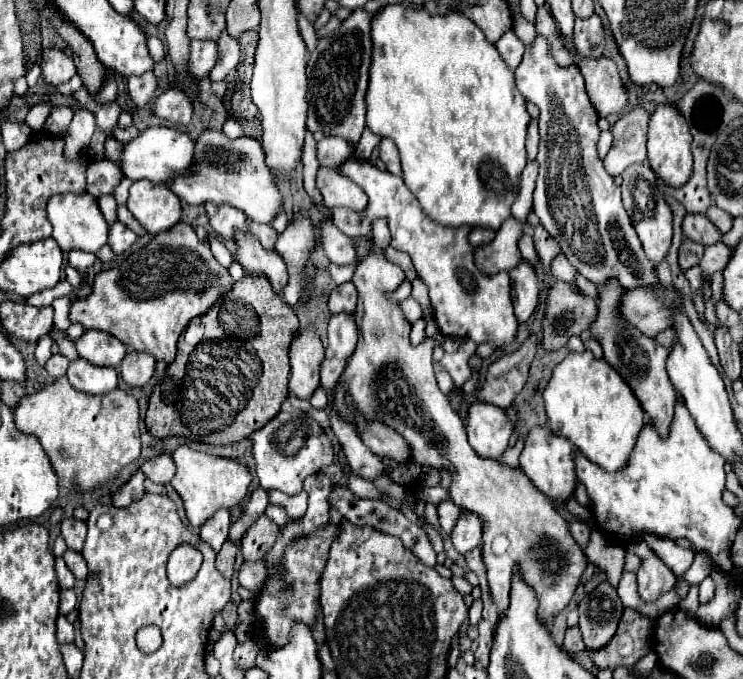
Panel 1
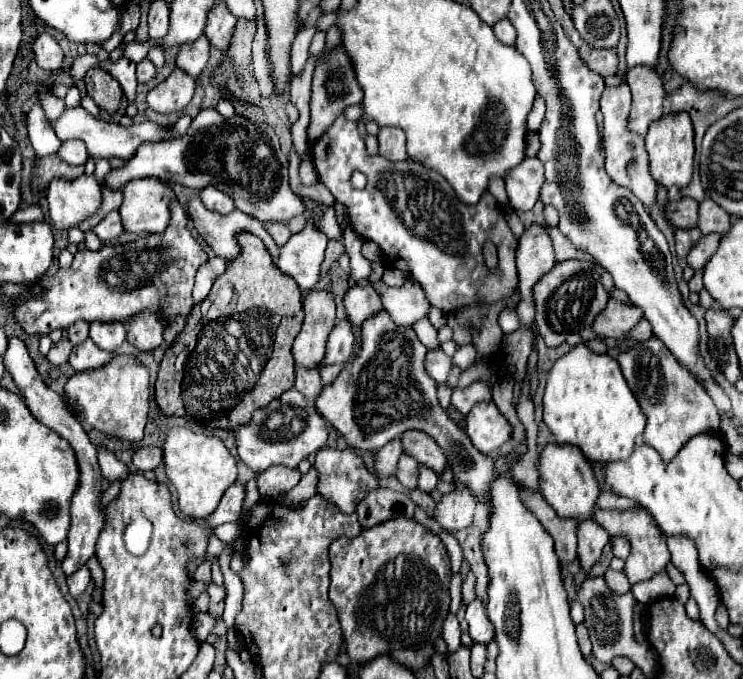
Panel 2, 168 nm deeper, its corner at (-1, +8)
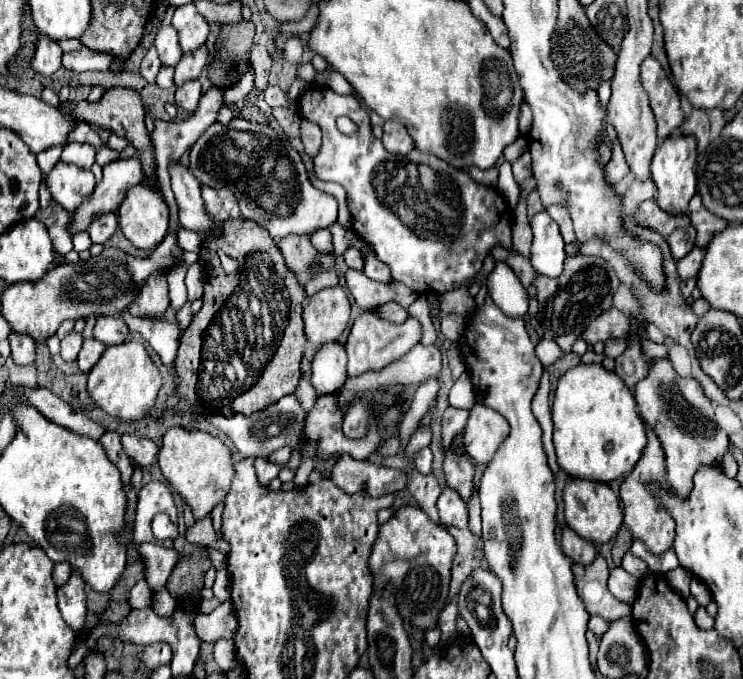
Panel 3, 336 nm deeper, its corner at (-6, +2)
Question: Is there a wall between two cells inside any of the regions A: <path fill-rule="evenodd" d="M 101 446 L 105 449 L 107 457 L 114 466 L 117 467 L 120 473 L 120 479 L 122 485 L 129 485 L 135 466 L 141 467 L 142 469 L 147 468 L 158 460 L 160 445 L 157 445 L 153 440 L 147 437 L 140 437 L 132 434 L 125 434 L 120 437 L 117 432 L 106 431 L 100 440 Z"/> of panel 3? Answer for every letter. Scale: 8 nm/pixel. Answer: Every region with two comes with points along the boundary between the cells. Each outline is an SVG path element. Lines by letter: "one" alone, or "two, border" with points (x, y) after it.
A: two, border (121, 437), (120, 442), (123, 451), (135, 465)

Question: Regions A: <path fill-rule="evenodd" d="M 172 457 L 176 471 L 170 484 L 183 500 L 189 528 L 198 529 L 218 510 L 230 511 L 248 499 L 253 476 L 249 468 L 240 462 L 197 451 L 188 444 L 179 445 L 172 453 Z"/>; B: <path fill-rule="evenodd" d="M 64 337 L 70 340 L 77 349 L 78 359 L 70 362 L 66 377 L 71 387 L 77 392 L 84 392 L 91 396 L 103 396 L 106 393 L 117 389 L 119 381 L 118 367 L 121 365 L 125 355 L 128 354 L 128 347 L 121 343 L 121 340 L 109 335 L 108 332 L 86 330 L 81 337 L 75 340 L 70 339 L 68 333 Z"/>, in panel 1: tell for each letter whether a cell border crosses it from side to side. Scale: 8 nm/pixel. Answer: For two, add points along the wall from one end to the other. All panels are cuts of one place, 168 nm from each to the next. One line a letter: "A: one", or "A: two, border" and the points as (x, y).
A: one
B: two, border (78, 358), (86, 359), (97, 366), (111, 366), (117, 369)

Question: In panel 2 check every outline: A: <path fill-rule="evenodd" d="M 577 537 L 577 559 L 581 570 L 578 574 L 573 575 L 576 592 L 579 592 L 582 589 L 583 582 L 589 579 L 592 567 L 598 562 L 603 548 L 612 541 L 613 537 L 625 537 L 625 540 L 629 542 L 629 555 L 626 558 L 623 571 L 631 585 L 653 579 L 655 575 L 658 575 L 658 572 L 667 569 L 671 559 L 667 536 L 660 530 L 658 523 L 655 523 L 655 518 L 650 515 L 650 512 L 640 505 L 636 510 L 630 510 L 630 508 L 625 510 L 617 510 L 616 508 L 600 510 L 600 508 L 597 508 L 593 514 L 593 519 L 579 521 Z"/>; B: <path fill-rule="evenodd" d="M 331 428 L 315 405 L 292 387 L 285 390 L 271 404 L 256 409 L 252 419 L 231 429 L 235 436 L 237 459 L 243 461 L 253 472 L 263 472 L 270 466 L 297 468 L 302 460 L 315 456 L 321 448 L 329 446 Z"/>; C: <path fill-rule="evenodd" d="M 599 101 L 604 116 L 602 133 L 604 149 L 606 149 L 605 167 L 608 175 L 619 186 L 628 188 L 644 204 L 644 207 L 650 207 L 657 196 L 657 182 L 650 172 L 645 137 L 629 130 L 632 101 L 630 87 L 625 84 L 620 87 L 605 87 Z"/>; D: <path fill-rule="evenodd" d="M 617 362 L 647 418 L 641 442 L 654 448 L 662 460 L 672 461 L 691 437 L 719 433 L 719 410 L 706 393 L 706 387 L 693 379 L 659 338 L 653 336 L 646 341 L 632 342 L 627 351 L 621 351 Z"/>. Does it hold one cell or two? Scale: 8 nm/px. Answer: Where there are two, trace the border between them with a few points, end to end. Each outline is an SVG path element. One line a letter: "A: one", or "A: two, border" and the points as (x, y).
A: two, border (593, 520), (603, 528), (612, 537)
B: one
C: one
D: one

